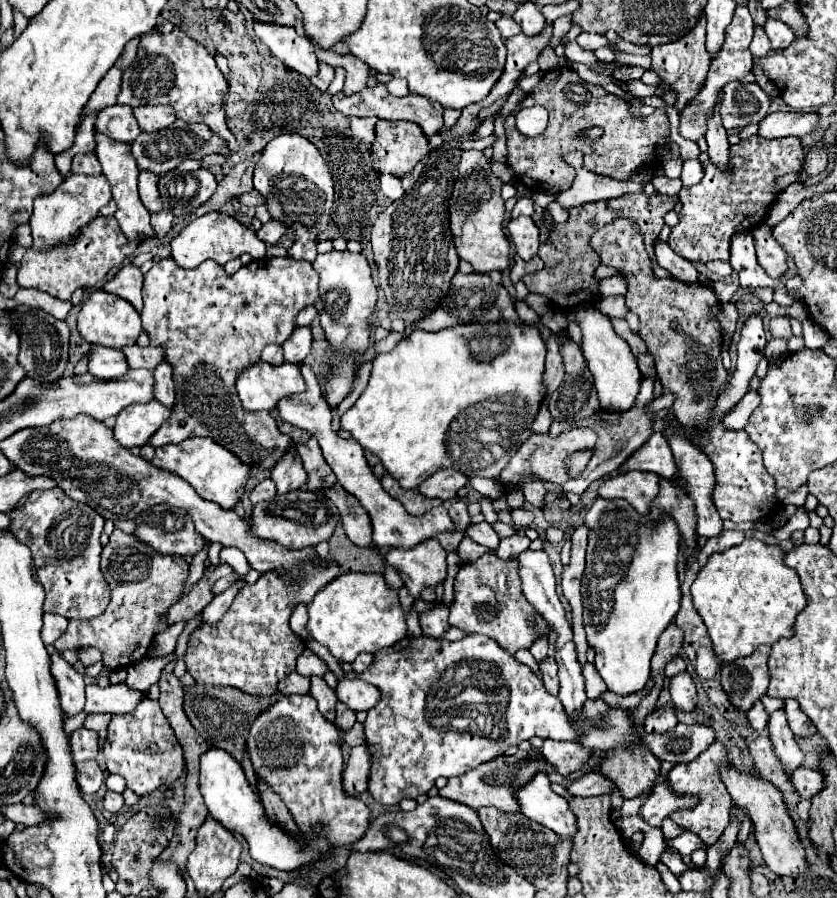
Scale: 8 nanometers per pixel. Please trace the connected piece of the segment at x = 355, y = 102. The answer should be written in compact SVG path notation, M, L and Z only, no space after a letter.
M377 83L375 87L365 87L363 91L357 91L353 95L345 95L345 93L337 93L333 97L333 105L337 111L341 111L347 117L377 117L377 119L385 119L385 121L413 121L417 123L423 133L429 137L433 133L437 133L443 127L443 107L435 101L427 101L425 97L419 95L409 95L409 97L393 97L385 83Z

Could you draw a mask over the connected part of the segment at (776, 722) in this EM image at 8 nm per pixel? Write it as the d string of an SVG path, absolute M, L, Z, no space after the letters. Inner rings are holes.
M777 709L771 713L769 717L769 725L767 725L767 733L773 741L775 753L781 759L783 767L787 773L791 773L791 769L797 769L803 763L803 753L795 743L795 737L787 725L787 717L785 717L785 709Z

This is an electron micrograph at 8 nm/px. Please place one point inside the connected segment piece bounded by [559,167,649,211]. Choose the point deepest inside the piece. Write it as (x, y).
(588, 187)

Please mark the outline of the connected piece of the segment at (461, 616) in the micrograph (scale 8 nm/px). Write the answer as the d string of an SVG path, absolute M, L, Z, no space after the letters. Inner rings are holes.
M487 551L459 569L455 577L455 601L451 605L449 623L467 633L481 633L495 639L509 653L515 653L521 647L529 649L539 635L547 635L551 631L539 613L527 605L527 599L519 589L515 559L503 561L493 551Z

